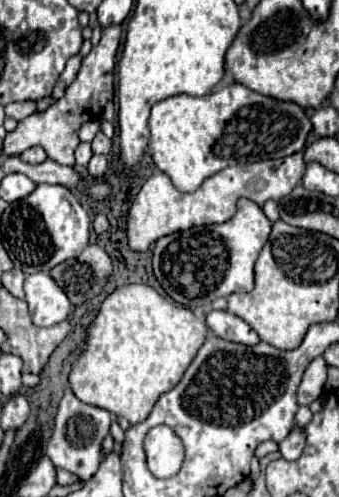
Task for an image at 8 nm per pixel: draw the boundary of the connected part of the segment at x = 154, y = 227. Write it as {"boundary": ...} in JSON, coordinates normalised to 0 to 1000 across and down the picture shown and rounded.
{"boundary":[[[882,304],[841,320],[782,320],[782,324],[752,324],[746,332],[678,332],[652,348],[617,356],[569,388],[522,384],[487,348],[457,344],[428,364],[428,372],[416,376],[410,392],[398,396],[381,421],[381,433],[375,433],[381,497],[392,505],[434,505],[451,485],[463,485],[469,477],[504,473],[516,465],[540,465],[540,461],[563,461],[587,453],[664,449],[687,437],[693,412],[711,396],[752,404],[764,416],[776,416],[776,408],[794,400],[823,404],[829,396],[853,392],[870,372],[888,368],[894,344],[900,344],[894,304]]]}

